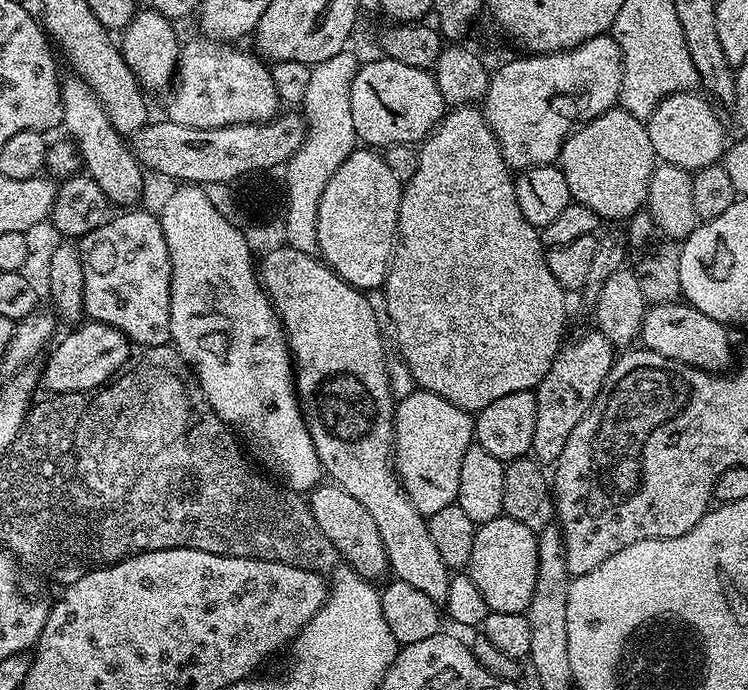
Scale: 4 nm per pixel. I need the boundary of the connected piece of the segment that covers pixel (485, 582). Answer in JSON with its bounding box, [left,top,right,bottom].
[466,514,538,613]

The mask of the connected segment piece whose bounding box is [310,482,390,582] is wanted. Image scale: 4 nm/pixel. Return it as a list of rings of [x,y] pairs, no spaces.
[[[321,482],[310,493],[310,507],[314,514],[314,522],[318,522],[318,530],[334,542],[340,552],[340,560],[347,567],[353,568],[363,580],[380,582],[389,575],[386,546],[382,546],[382,533],[379,532],[374,517],[366,511],[366,506],[354,498],[354,494],[346,494],[346,490],[335,482]]]

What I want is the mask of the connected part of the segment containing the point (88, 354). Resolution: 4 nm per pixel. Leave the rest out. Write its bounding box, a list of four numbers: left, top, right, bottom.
[42,319,129,393]

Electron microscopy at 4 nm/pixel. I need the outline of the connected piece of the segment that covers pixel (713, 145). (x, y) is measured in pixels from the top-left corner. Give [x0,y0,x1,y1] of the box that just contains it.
[646,90,726,173]

